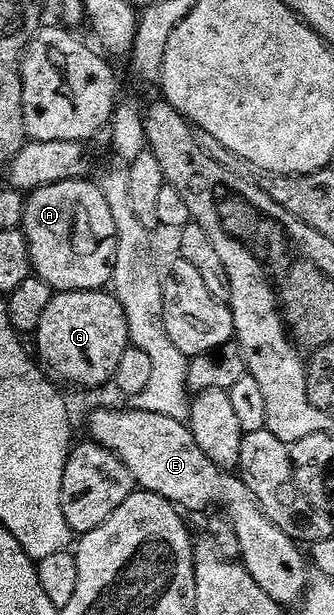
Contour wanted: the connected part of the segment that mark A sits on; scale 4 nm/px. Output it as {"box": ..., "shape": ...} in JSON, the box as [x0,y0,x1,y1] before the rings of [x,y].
{"box":[21,177,116,292],"shape":[[[78,177],[76,179],[60,179],[51,185],[43,185],[37,187],[33,191],[25,195],[25,208],[23,209],[23,217],[21,218],[21,230],[24,231],[27,237],[27,249],[31,257],[31,265],[33,266],[32,274],[37,275],[43,281],[47,281],[47,285],[53,288],[54,292],[58,291],[95,291],[104,288],[110,282],[112,277],[113,260],[116,253],[116,229],[114,218],[111,217],[111,212],[107,209],[107,201],[104,200],[104,195],[101,192],[100,186],[96,182],[88,183],[88,178]]]}

